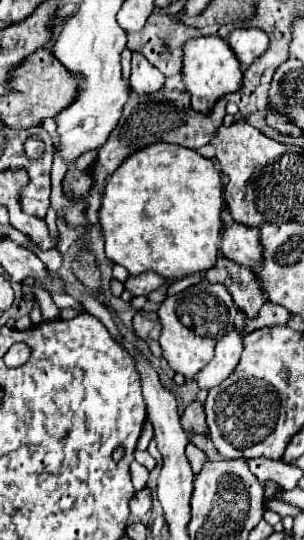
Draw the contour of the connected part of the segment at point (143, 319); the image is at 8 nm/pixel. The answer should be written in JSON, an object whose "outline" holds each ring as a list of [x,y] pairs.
{"outline":[[[137,311],[137,313],[135,313],[135,317],[133,317],[133,329],[135,329],[135,335],[137,335],[139,339],[143,339],[143,341],[159,339],[161,323],[159,323],[157,313]]]}

